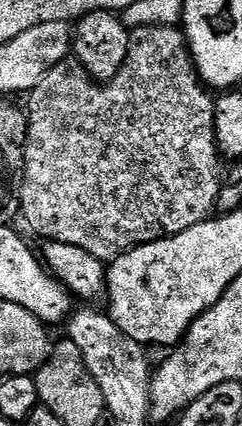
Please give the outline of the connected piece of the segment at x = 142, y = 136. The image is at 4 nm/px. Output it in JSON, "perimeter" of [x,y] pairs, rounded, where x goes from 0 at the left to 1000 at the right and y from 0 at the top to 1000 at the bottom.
{"perimeter":[[[595,61],[591,66],[558,66],[537,77],[537,106],[529,108],[529,136],[512,136],[512,155],[496,164],[496,174],[479,174],[479,183],[463,183],[450,192],[409,192],[384,188],[347,164],[347,155],[302,136],[252,141],[215,164],[198,164],[198,174],[182,174],[182,183],[165,183],[165,192],[116,218],[124,235],[124,254],[116,251],[116,270],[107,277],[107,397],[91,411],[91,493],[87,514],[107,514],[107,526],[157,554],[178,554],[178,566],[202,568],[281,568],[281,577],[331,577],[331,587],[364,587],[364,596],[380,596],[397,606],[413,606],[430,615],[459,615],[488,601],[537,592],[550,582],[595,577],[603,570],[636,570],[661,561],[690,561],[702,554],[727,554],[748,542],[777,540],[781,533],[810,531],[826,521],[872,514],[888,505],[901,467],[926,430],[926,394],[917,404],[921,369],[901,354],[901,333],[893,329],[893,305],[884,303],[884,237],[888,218],[872,214],[855,200],[835,195],[835,181],[818,176],[818,157],[802,153],[802,131],[785,124],[785,106],[769,101],[769,80],[748,63],[736,61]]]}

